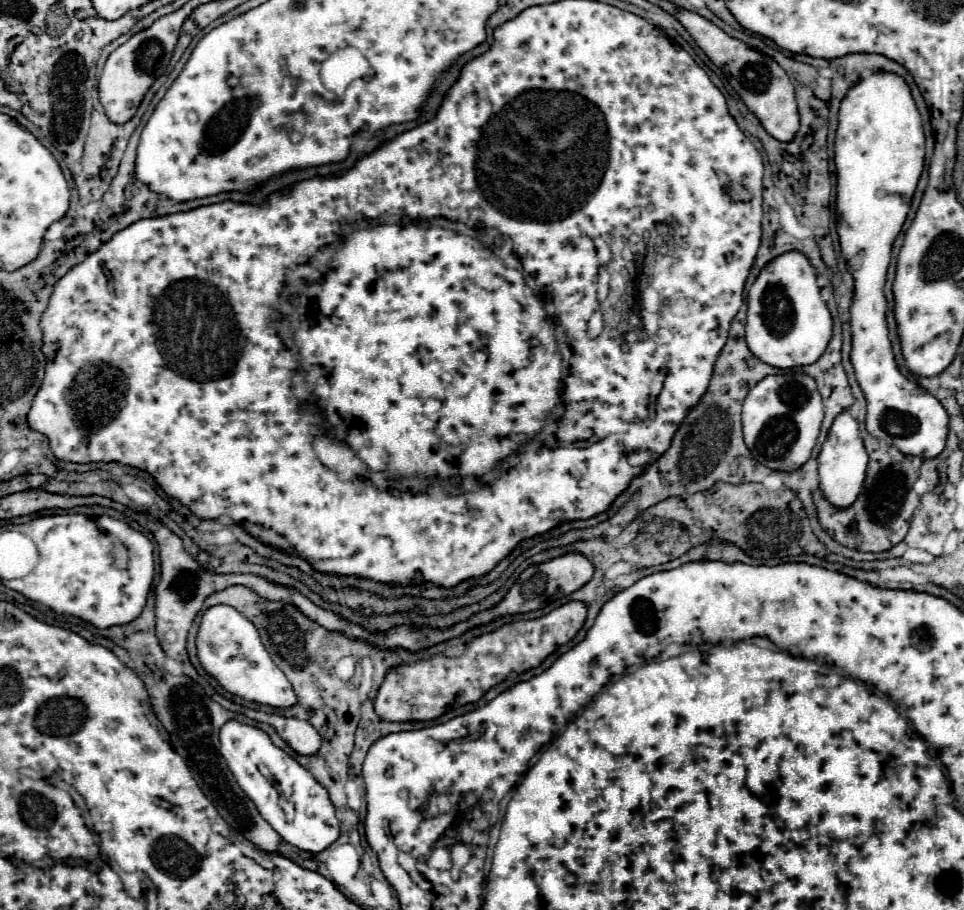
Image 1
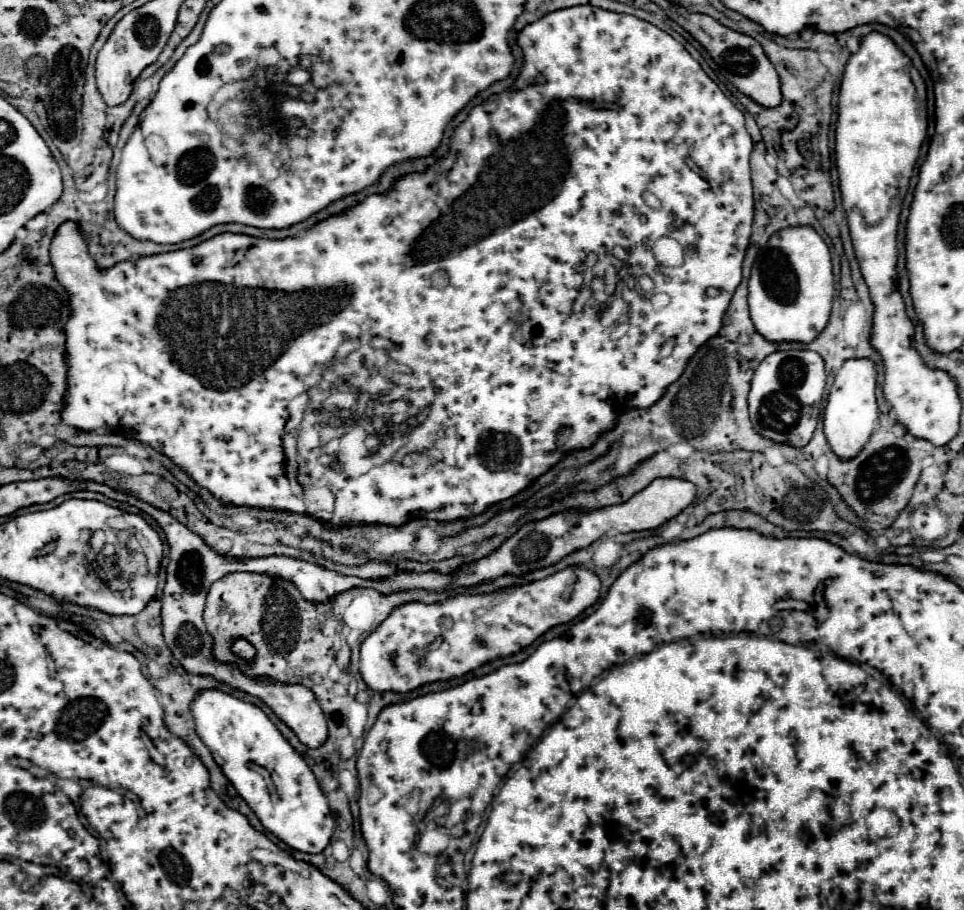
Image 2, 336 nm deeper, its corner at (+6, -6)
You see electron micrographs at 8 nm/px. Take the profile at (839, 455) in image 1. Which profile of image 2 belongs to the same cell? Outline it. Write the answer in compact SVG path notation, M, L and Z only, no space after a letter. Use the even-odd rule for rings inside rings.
M846 360L836 374L824 408L824 434L832 452L840 460L852 460L864 448L878 422L876 406L876 370L870 360Z

